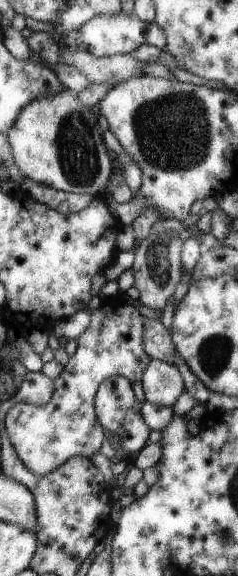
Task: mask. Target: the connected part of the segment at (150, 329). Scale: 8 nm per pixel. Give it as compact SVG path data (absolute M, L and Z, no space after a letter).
M146 318L145 330L142 331L142 334L142 342L150 360L154 359L164 361L168 365L176 365L174 359L178 357L178 351L174 349L169 331L165 329L159 319Z

